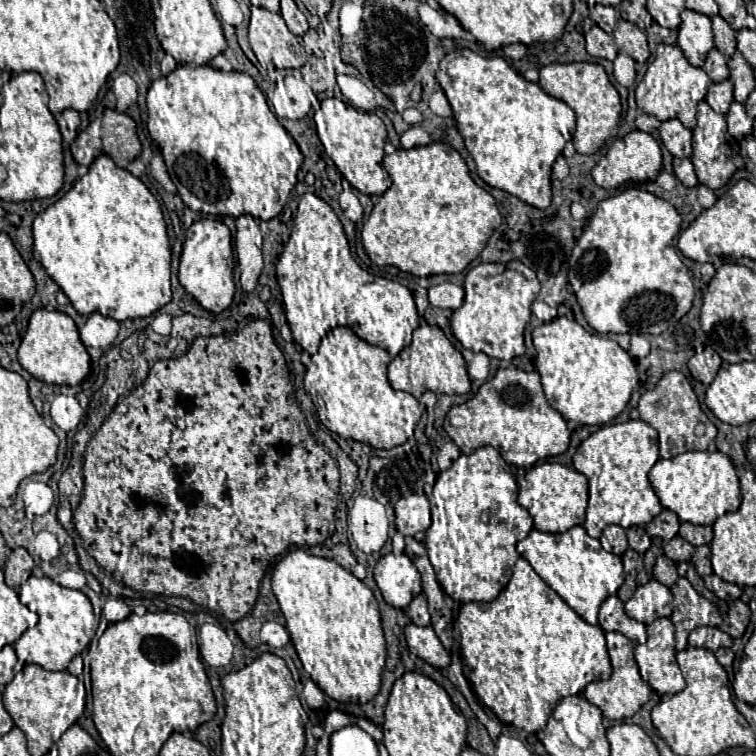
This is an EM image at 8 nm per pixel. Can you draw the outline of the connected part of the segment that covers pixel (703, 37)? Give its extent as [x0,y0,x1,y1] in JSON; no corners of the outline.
[677,10,715,66]

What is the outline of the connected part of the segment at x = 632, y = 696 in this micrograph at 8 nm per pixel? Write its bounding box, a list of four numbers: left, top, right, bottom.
[585,632,651,720]

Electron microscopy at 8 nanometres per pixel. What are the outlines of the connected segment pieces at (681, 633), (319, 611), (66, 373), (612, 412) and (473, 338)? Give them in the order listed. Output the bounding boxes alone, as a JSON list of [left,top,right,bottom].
[[671,578,721,650],[271,548,385,704],[19,308,91,386],[533,316,639,424],[451,264,537,360]]

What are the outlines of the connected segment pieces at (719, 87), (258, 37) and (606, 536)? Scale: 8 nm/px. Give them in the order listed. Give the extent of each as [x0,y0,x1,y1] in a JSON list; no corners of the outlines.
[[705,80,733,114],[249,8,307,68],[599,526,627,556]]

